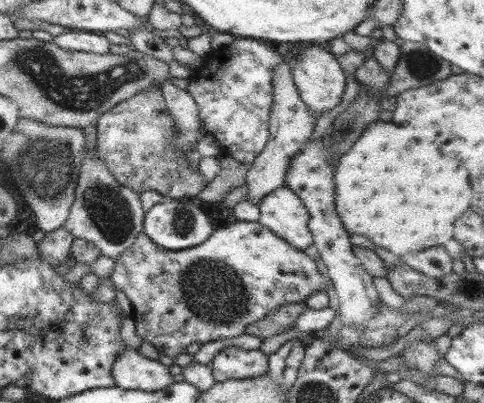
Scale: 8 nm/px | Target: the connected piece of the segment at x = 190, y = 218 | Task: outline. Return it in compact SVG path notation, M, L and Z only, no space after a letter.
M166 199L151 207L144 218L143 233L155 244L170 251L199 246L213 234L213 231L209 216L201 209L199 203L190 199Z

